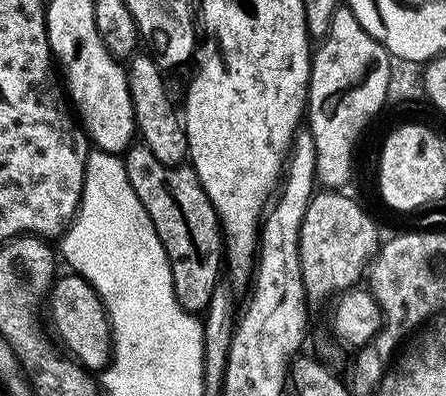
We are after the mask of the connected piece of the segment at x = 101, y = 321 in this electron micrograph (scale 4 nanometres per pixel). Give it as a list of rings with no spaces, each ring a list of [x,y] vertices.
[[[59,279],[54,282],[45,301],[45,313],[46,316],[47,313],[51,316],[51,325],[55,328],[54,336],[57,341],[59,336],[58,344],[84,369],[102,371],[111,360],[111,326],[107,323],[107,312],[88,281],[73,280],[75,281]]]

